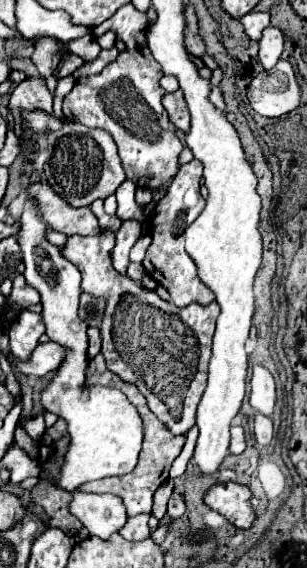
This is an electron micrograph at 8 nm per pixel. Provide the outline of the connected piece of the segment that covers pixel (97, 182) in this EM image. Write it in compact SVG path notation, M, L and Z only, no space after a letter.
M64 122L58 130L48 134L48 146L50 146L52 156L44 164L44 176L46 176L48 184L52 186L52 190L62 200L66 200L70 206L76 206L76 208L90 206L94 200L114 194L116 188L126 180L124 166L120 164L120 156L116 152L116 144L114 144L112 136L108 136L108 132L102 132L100 128L88 128L78 122Z

